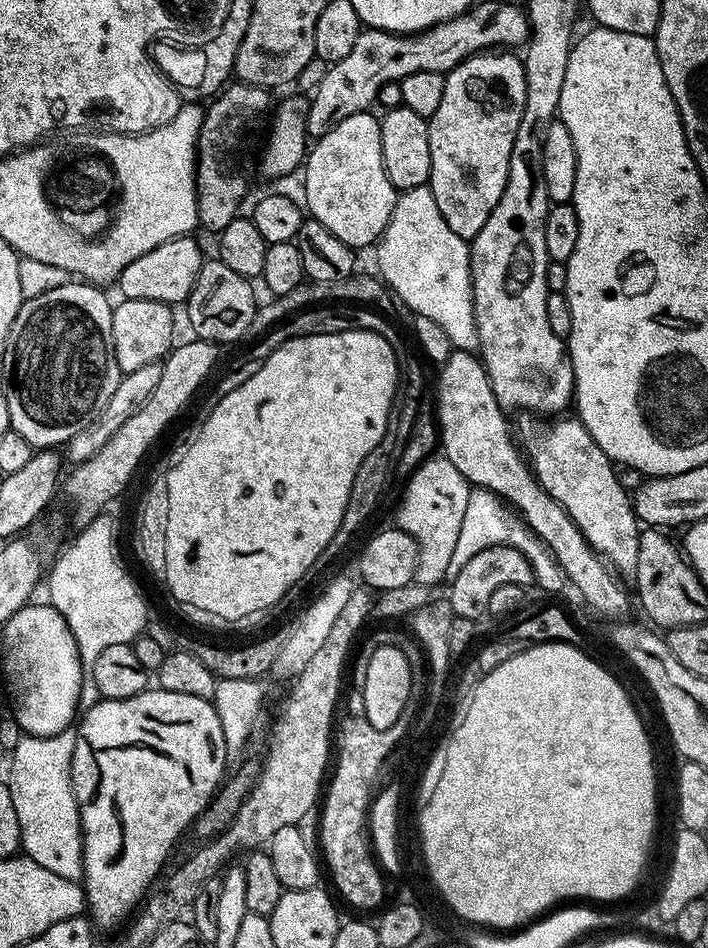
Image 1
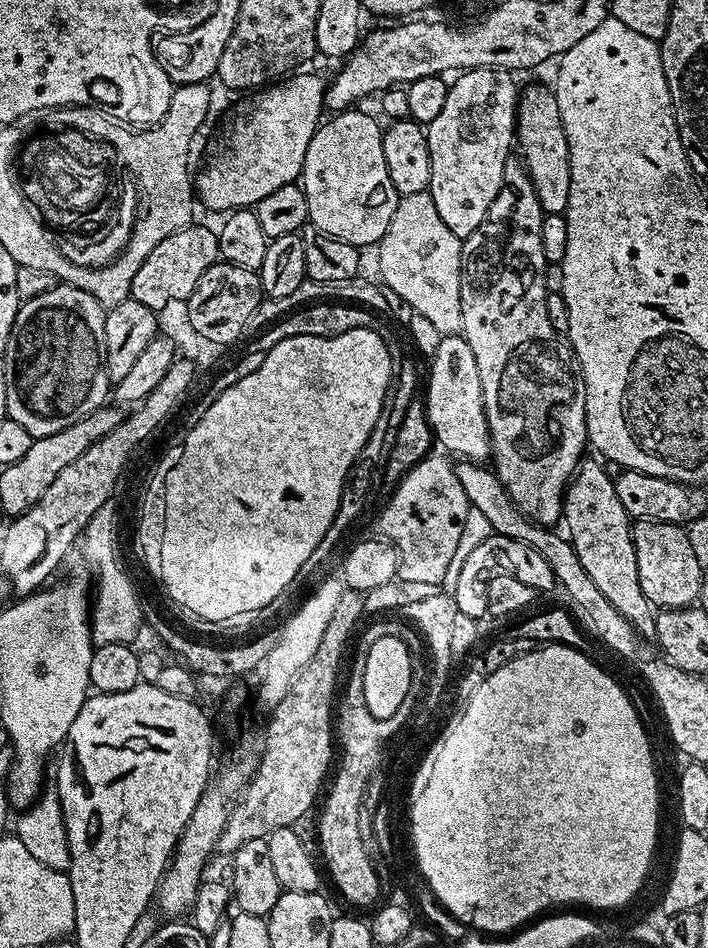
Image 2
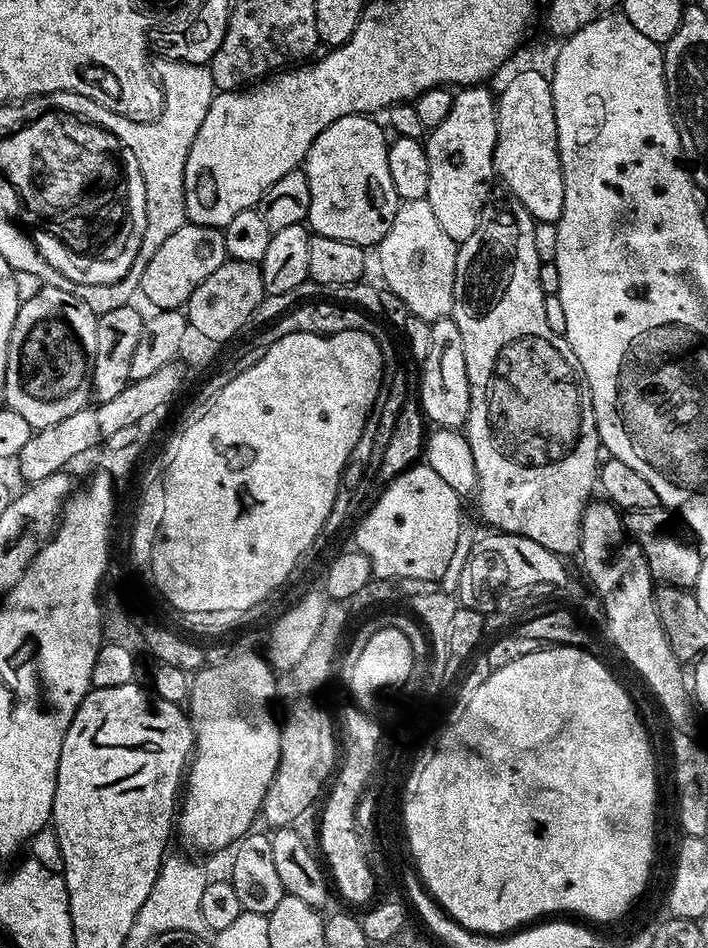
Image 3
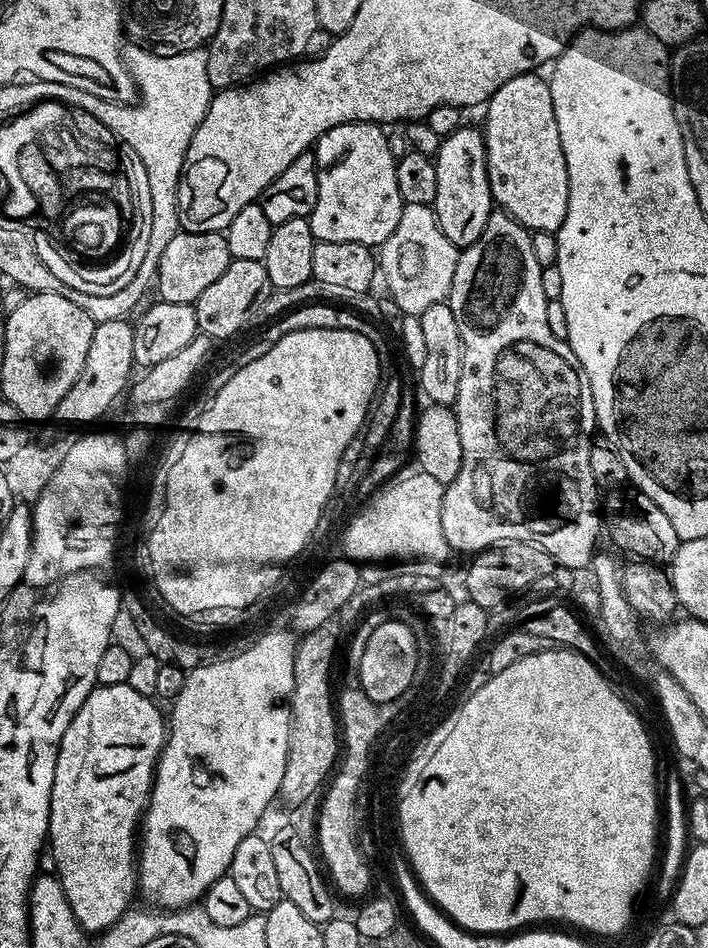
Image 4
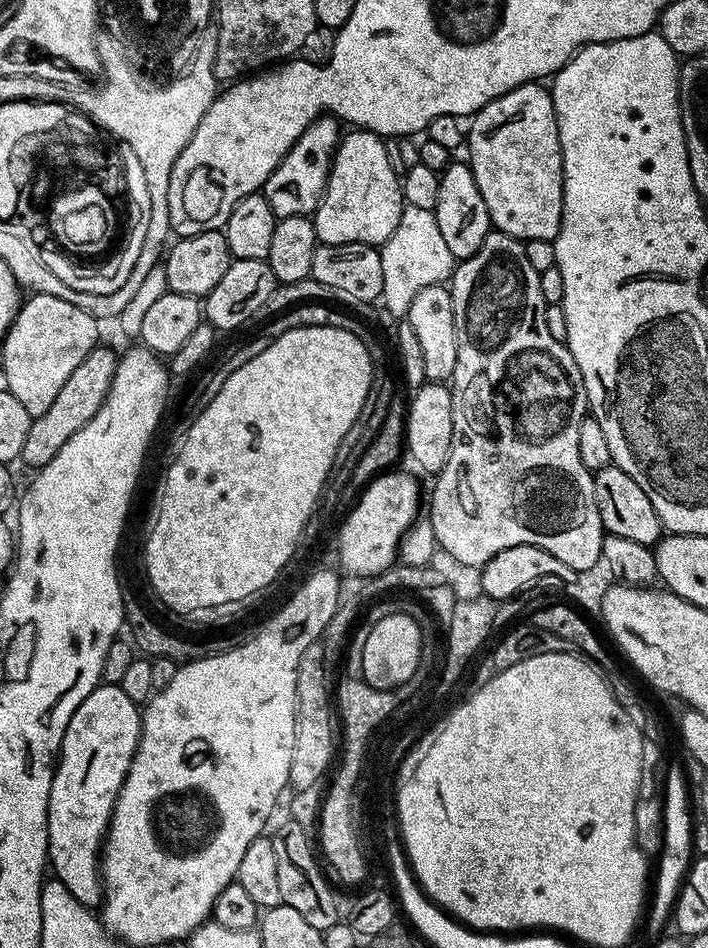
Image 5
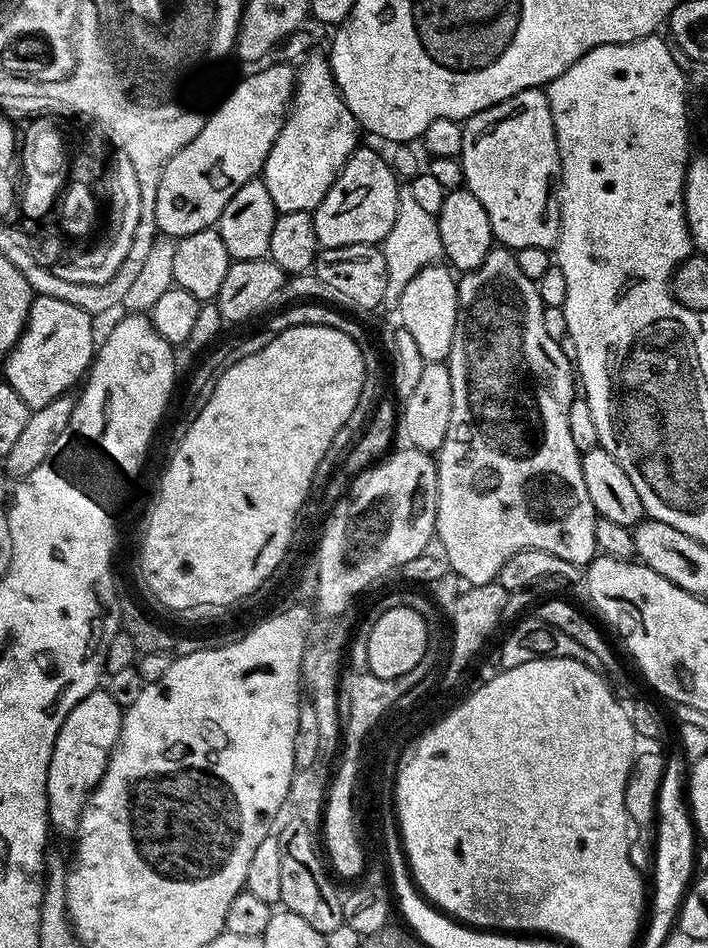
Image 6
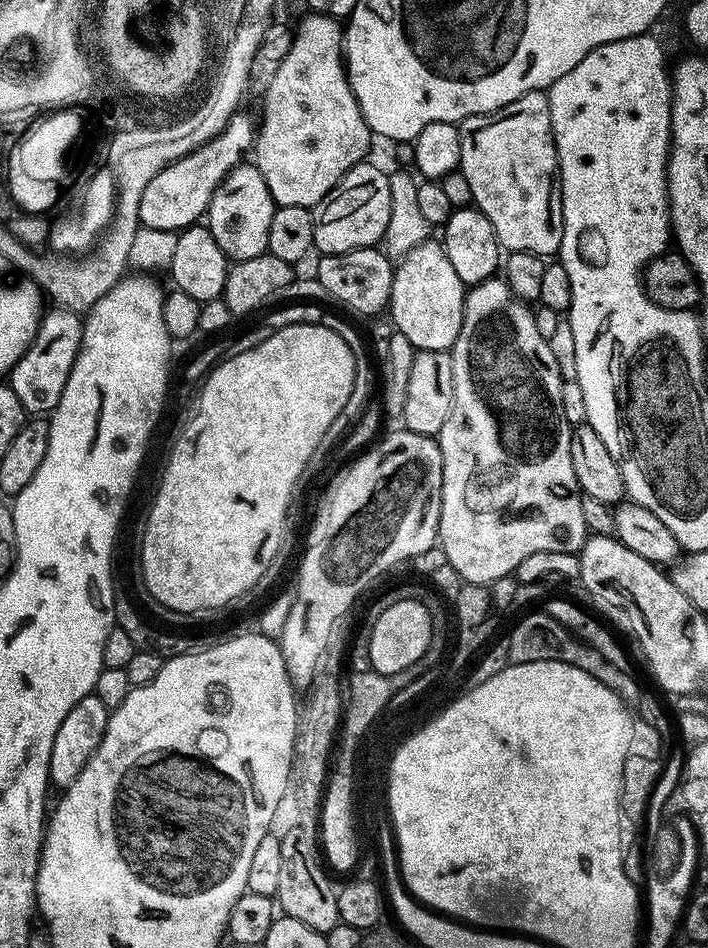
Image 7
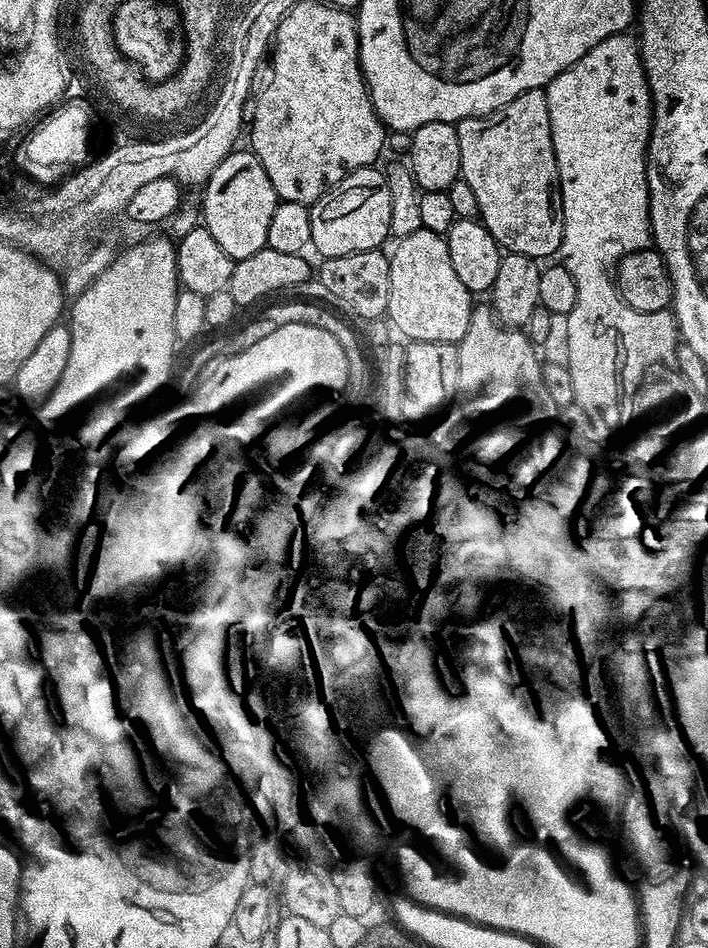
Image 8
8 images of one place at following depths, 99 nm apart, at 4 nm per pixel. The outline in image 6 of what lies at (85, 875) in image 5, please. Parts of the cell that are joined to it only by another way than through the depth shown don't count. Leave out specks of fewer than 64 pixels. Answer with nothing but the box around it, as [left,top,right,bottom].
[46,690,122,833]

